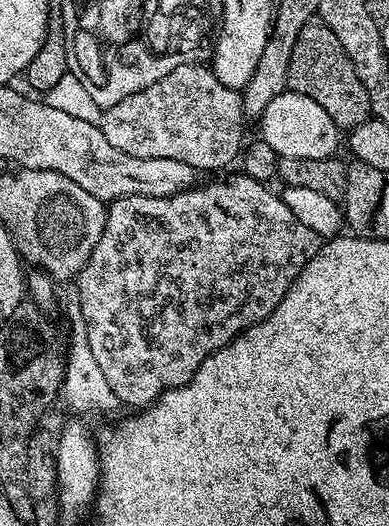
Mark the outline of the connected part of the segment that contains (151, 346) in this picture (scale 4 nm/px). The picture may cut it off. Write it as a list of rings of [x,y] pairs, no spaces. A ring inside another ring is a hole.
[[[235,172],[231,178],[226,178],[223,182],[202,185],[195,185],[192,190],[182,190],[172,196],[137,194],[114,199],[109,203],[106,212],[104,232],[100,232],[100,240],[97,241],[96,248],[92,248],[92,256],[88,256],[88,264],[84,264],[84,268],[77,276],[76,289],[79,292],[80,311],[83,312],[84,324],[87,326],[89,347],[92,348],[109,387],[123,407],[145,408],[152,405],[164,392],[188,384],[196,368],[200,368],[200,364],[204,364],[204,360],[212,356],[212,352],[224,348],[236,335],[243,334],[274,311],[276,304],[284,300],[296,276],[300,276],[304,264],[308,264],[308,260],[316,256],[316,252],[323,244],[319,234],[307,225],[300,224],[282,197],[277,193],[273,194],[270,191],[271,187],[265,182],[257,182],[244,173]]]

